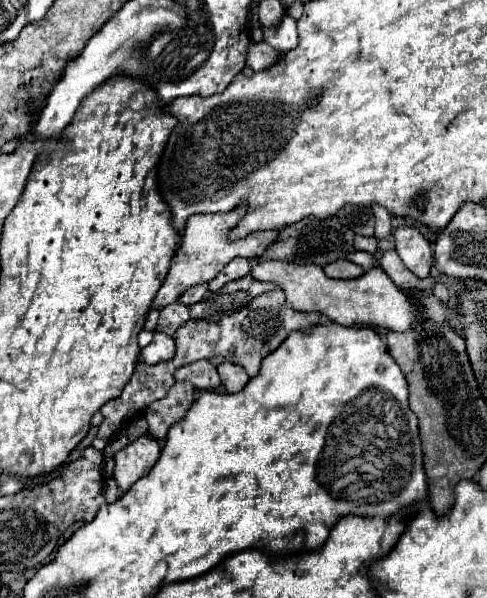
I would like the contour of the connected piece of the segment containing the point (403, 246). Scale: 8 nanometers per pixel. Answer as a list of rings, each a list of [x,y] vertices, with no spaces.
[[[403,226],[395,230],[395,250],[407,270],[417,278],[427,278],[433,264],[433,252],[423,234],[413,226]]]

